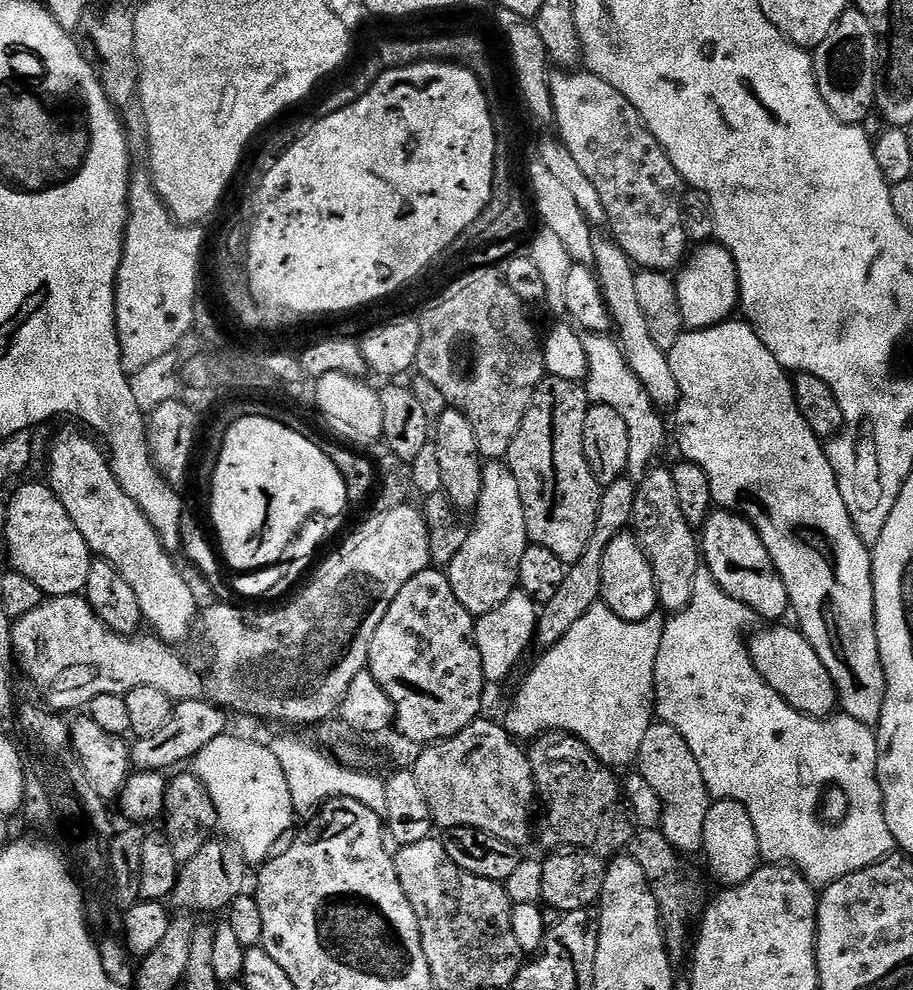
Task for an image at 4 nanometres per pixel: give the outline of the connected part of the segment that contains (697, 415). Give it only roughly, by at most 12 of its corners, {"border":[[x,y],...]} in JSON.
{"border":[[740,318],[668,354],[676,444],[754,526],[853,725],[879,725],[872,553]]}

